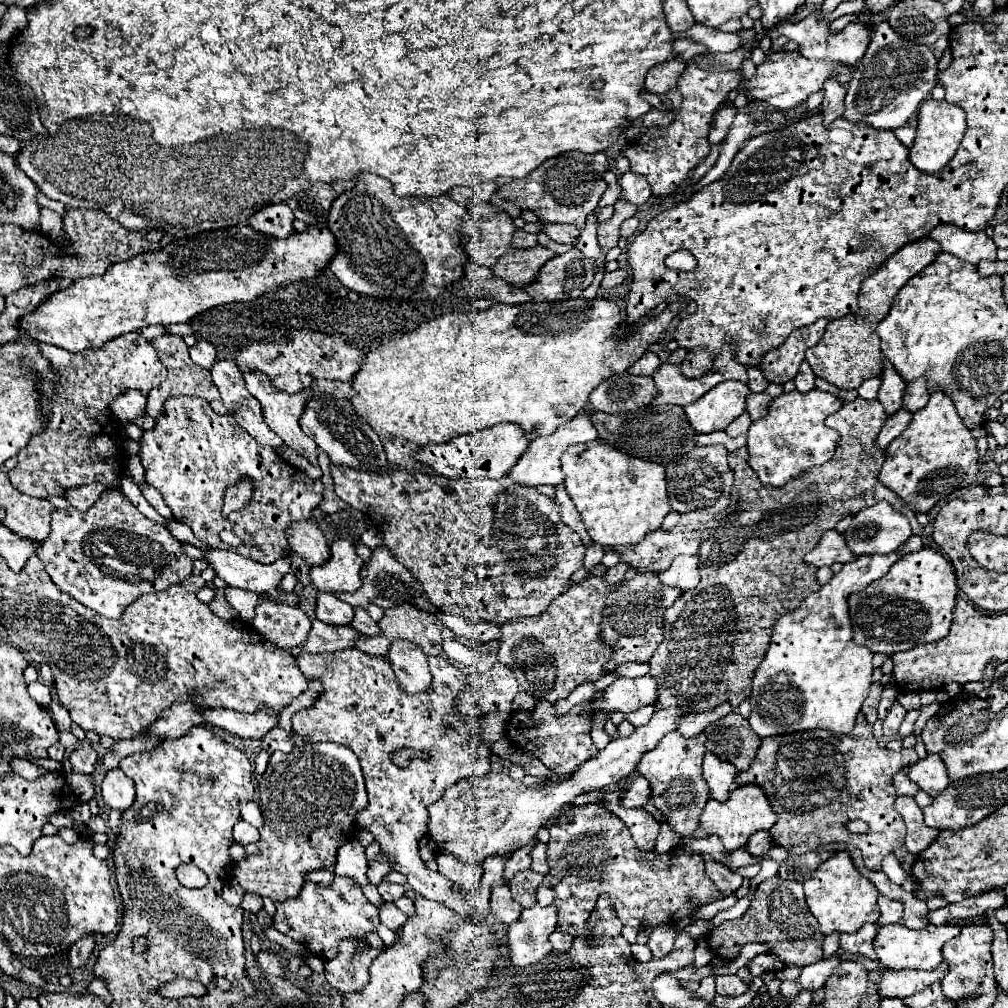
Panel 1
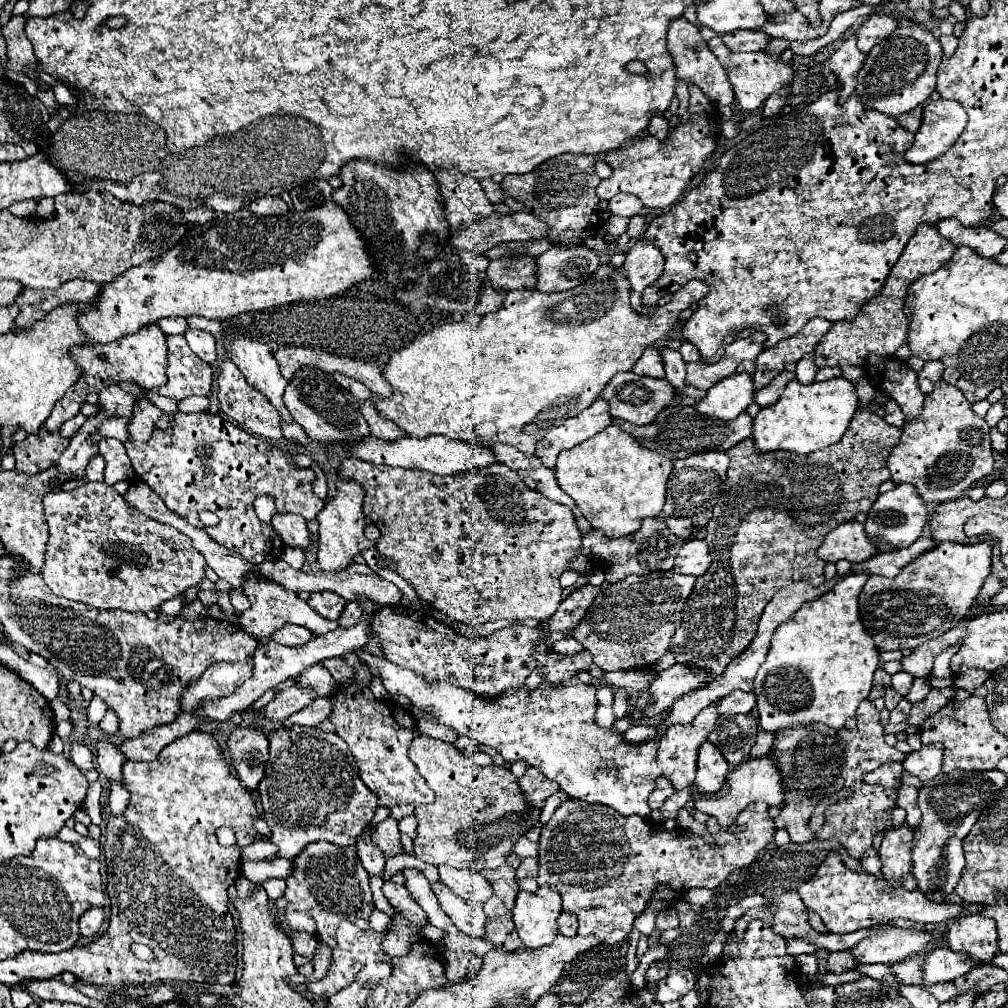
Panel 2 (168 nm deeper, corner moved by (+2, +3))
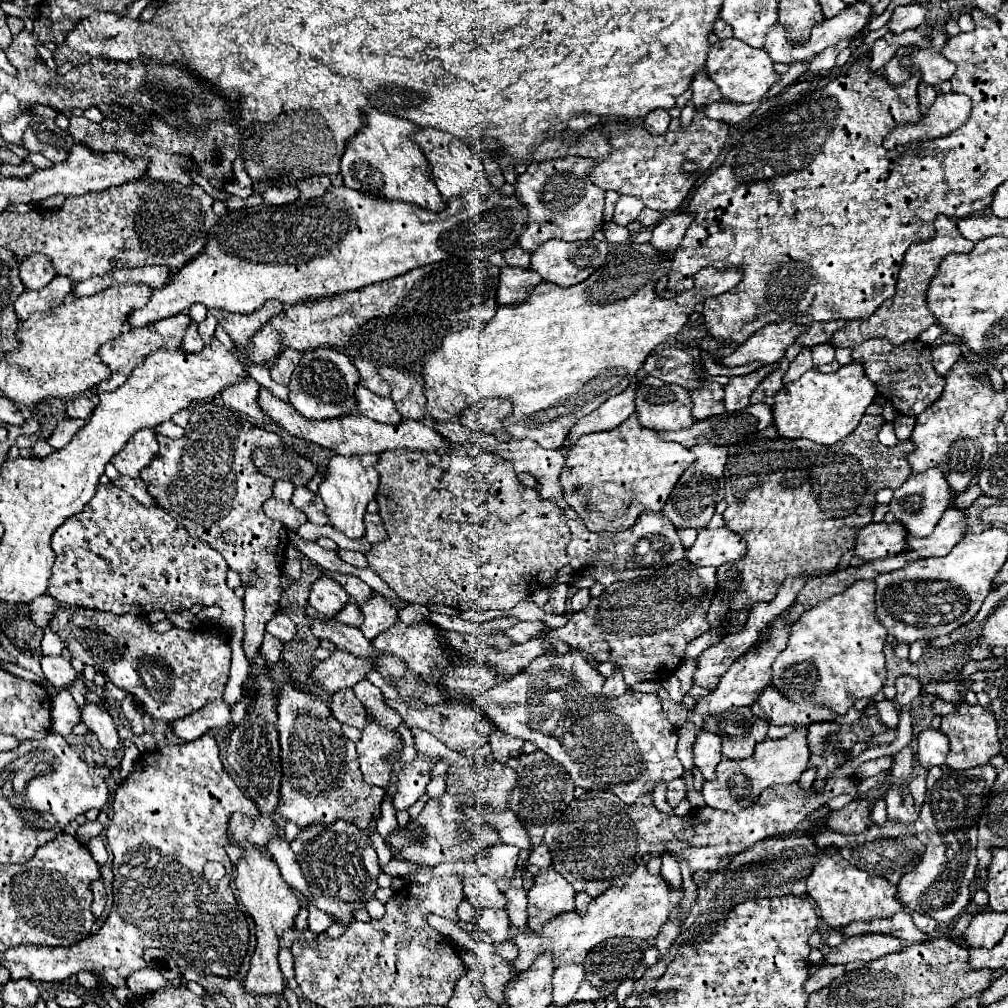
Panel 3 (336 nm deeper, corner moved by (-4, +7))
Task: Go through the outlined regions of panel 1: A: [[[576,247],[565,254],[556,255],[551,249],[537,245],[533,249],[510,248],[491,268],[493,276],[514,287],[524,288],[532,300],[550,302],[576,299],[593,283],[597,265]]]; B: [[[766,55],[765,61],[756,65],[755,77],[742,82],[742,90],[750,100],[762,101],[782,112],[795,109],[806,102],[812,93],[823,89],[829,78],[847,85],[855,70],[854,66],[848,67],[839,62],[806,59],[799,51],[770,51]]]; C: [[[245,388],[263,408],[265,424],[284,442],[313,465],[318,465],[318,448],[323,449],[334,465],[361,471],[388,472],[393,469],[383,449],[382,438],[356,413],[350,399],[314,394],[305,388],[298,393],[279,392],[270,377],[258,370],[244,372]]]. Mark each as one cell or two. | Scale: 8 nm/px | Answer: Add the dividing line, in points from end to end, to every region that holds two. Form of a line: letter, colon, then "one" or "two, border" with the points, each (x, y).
A: two, border (556, 255), (538, 271), (534, 281), (524, 288)
B: one
C: two, border (311, 391), (300, 414), (299, 424), (300, 428), (318, 447)

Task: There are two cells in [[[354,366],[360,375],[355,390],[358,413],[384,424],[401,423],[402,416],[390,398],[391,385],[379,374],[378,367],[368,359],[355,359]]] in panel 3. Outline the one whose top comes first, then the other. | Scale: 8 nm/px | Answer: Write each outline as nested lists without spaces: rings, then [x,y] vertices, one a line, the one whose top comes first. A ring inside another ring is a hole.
[[[355,359],[354,366],[359,371],[360,383],[379,396],[390,396],[391,385],[379,374],[378,367],[368,359]]]
[[[357,383],[355,390],[356,408],[358,413],[376,422],[395,425],[401,423],[402,416],[397,413],[396,406],[390,396],[374,394],[361,383]]]

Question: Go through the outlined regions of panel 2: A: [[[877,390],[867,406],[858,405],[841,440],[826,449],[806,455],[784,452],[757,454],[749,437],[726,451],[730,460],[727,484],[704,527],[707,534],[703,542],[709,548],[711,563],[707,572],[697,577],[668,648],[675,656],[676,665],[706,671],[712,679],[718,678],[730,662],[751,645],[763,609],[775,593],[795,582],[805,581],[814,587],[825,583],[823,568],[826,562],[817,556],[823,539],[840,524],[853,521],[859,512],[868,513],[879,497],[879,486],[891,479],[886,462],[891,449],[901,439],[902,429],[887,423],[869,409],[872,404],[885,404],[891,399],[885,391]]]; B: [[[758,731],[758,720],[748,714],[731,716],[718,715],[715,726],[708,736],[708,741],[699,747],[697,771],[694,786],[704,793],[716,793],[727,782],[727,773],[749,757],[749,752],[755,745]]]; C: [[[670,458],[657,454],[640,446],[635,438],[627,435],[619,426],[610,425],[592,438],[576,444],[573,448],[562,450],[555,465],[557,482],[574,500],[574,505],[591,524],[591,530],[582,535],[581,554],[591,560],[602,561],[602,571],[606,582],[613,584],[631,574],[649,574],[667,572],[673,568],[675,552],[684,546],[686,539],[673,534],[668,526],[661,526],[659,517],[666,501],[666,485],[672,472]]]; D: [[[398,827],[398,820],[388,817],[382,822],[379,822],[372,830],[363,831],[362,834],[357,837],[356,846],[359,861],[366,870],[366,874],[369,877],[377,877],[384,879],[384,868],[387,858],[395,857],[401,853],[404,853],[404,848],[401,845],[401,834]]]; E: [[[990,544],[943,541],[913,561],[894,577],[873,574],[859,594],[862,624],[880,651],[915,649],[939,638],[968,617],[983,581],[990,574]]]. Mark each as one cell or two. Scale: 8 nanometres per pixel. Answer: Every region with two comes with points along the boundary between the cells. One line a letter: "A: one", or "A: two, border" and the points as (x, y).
A: one
B: two, border (708, 741), (718, 750), (731, 767)
C: two, border (654, 518), (646, 517), (638, 529), (623, 537), (611, 538), (599, 530), (591, 529)
D: two, border (371, 830), (370, 841), (386, 858)
E: one

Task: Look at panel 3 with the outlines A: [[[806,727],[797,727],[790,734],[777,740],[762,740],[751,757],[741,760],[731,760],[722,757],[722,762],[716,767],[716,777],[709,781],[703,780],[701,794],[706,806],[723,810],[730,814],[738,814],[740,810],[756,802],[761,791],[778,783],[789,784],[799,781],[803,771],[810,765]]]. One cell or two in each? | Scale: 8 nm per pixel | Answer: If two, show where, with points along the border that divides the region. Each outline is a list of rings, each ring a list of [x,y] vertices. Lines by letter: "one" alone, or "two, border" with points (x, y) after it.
A: one

